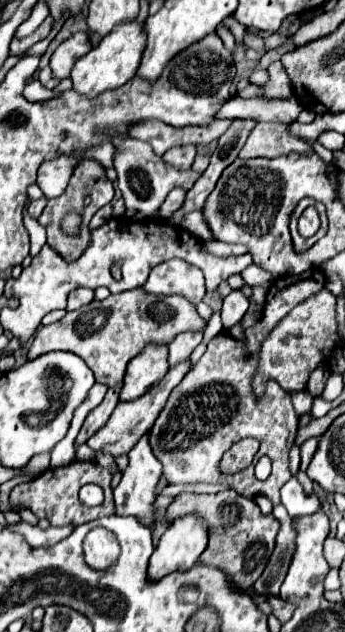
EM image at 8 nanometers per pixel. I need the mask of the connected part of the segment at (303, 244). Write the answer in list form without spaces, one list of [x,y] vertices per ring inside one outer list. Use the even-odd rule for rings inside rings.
[[[302,199],[300,203],[294,208],[293,213],[290,217],[289,231],[292,238],[293,248],[299,253],[308,250],[316,241],[322,238],[328,230],[328,217],[326,213],[326,207],[322,205],[322,203],[318,203],[318,201],[314,201],[314,199]],[[308,205],[314,205],[316,209],[318,209],[318,213],[320,213],[320,219],[322,219],[322,225],[320,225],[320,229],[318,229],[317,233],[314,234],[310,238],[303,238],[298,233],[297,223],[298,219],[301,215],[301,211],[304,210],[304,207],[308,207]]]

